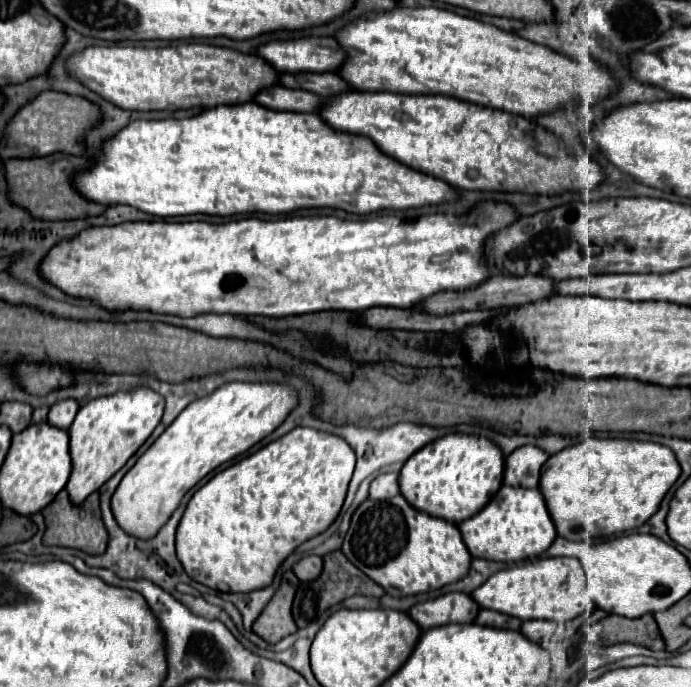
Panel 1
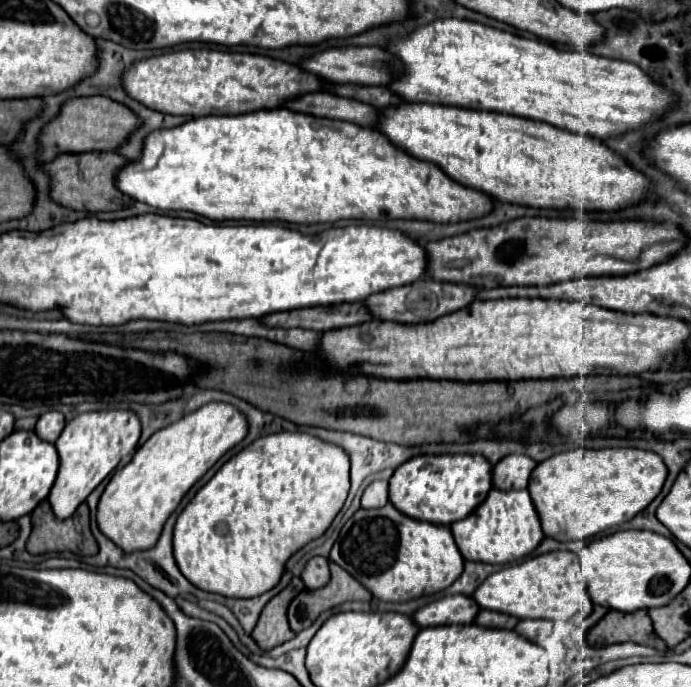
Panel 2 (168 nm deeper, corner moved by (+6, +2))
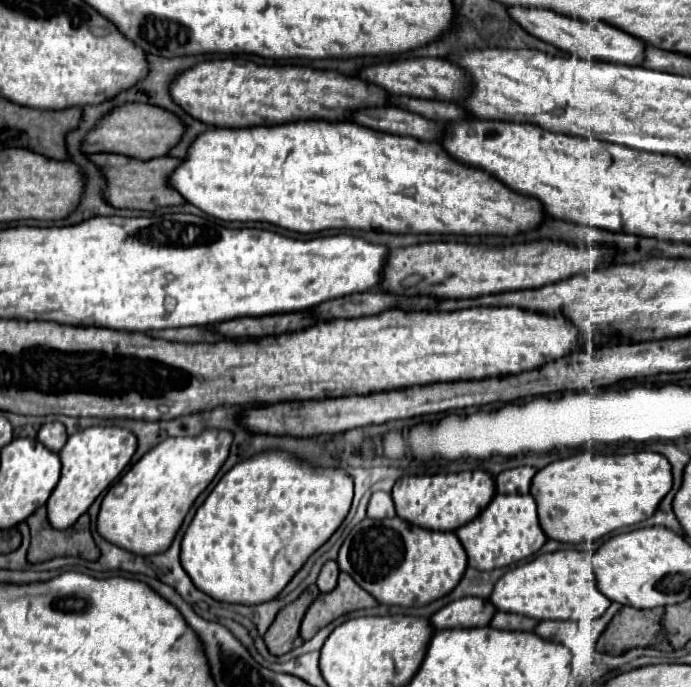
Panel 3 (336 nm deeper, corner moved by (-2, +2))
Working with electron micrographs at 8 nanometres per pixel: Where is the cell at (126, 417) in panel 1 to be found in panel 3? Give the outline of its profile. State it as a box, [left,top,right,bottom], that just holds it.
[46,426,138,530]

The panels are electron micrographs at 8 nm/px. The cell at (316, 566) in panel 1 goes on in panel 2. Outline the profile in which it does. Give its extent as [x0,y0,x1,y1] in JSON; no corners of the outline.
[302,556,330,590]

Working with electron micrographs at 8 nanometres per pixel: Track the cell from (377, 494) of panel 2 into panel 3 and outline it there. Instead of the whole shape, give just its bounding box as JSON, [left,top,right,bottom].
[368,492,396,518]

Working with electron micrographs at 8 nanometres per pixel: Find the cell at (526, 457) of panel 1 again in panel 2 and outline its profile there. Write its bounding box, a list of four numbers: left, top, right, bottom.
[492,454,536,490]

